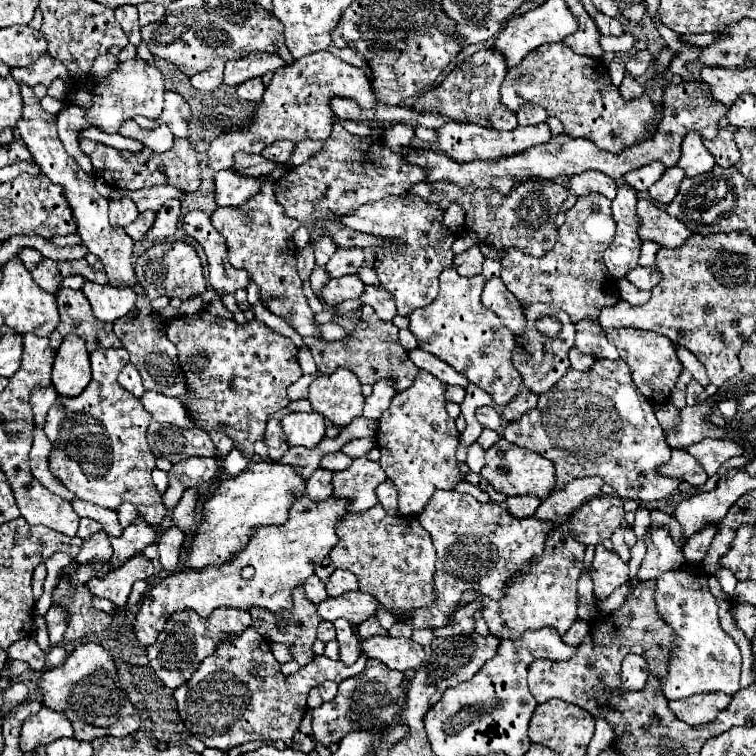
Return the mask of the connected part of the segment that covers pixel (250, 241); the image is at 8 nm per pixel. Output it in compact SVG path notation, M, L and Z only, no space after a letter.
M267 180L263 184L263 188L259 190L257 196L253 196L249 202L245 202L241 208L217 208L213 214L211 214L211 224L225 236L225 242L227 242L227 250L229 250L229 262L233 268L243 268L249 272L249 278L251 282L255 282L259 286L259 292L261 292L261 302L275 314L275 316L281 316L283 320L287 320L301 336L315 336L315 338L321 338L319 334L319 324L315 322L315 314L303 294L303 288L301 288L301 278L297 276L297 248L293 244L293 232L301 226L297 220L293 218L287 218L283 208L277 204L277 198L275 198L275 192L273 192L273 182Z

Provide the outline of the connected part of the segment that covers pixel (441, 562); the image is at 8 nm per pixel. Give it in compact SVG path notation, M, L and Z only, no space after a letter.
M437 490L419 516L419 522L431 534L437 550L437 602L403 618L403 622L411 624L413 628L445 626L465 590L479 590L481 596L499 600L513 574L525 572L533 556L541 556L545 538L555 528L553 522L537 520L535 516L515 520L501 504L481 504L473 496L461 494L457 490Z

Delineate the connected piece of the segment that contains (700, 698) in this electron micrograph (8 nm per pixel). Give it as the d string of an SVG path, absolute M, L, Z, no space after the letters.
M707 692L707 694L689 696L685 700L669 702L669 706L677 718L685 720L691 726L699 726L699 724L715 720L717 714L729 706L729 700L733 700L731 694Z

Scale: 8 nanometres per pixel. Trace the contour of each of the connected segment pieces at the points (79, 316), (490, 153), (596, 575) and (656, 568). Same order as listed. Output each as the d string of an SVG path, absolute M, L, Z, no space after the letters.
M61 288L57 292L57 306L59 306L61 322L55 328L55 332L49 336L53 350L57 350L61 346L61 340L67 334L81 336L85 340L85 346L89 352L93 352L97 348L121 346L121 342L113 334L113 326L105 324L93 316L89 302L85 300L81 290Z
M445 122L441 128L435 130L439 138L439 148L445 156L449 156L455 162L471 162L471 160L493 160L501 156L511 156L517 152L523 152L525 148L531 148L535 144L543 144L545 140L551 140L549 124L537 124L537 126L517 126L509 132L499 132L493 128L485 128L479 124L457 124L457 122Z
M599 544L595 550L595 558L589 566L589 574L595 584L595 596L599 600L605 600L613 590L629 580L629 566L615 552Z
M649 528L647 530L647 556L642 561L638 580L649 580L657 578L659 574L681 568L683 566L683 554L681 550L673 544L667 528Z

